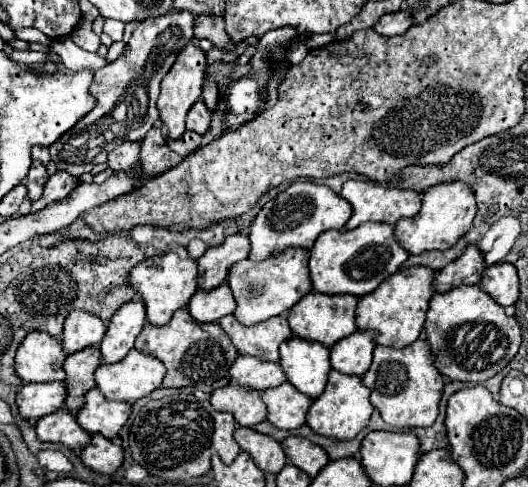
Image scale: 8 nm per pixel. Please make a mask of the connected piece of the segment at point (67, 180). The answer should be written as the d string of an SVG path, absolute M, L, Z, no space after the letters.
M57 171L55 175L49 177L49 181L47 181L47 185L43 189L41 199L31 201L31 213L41 211L43 207L47 207L53 201L65 199L73 191L73 187L77 187L77 185L79 185L77 177L69 177L69 175L65 175L65 171Z

